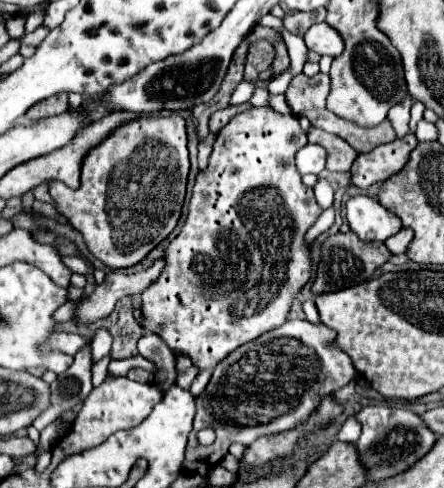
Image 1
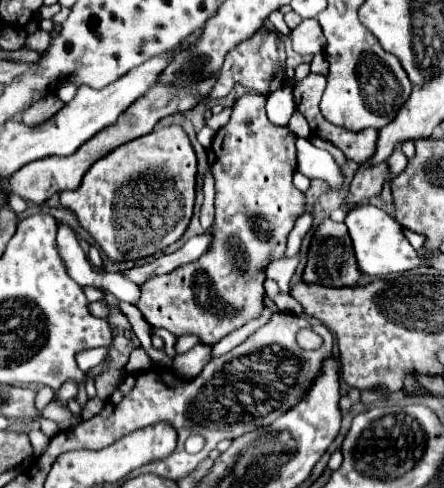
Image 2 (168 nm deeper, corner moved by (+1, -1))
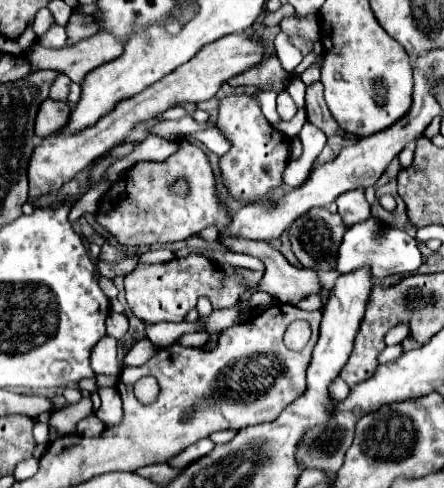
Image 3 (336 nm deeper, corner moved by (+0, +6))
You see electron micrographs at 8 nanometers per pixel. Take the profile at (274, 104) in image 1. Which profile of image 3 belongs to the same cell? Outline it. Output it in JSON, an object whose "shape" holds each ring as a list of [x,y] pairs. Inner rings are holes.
{"shape":[[[283,90],[279,96],[277,96],[277,114],[281,116],[281,120],[291,120],[297,112],[297,106],[293,102],[293,98],[289,96],[287,90]]]}

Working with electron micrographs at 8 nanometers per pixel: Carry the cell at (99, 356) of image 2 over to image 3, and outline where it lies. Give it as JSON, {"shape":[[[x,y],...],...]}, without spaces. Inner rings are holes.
{"shape":[[[105,336],[91,354],[91,366],[97,374],[117,376],[121,372],[121,360],[117,358],[117,340]]]}

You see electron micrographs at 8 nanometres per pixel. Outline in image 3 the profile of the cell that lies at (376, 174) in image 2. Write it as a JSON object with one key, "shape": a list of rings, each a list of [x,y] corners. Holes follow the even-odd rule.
{"shape":[[[351,190],[343,196],[337,198],[337,206],[339,206],[339,216],[343,218],[343,224],[347,228],[351,228],[353,224],[365,222],[371,216],[371,208],[365,200],[365,192],[363,190]]]}

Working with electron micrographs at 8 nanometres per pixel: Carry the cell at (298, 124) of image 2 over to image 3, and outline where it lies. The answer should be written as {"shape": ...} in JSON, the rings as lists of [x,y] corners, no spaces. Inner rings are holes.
{"shape":[[[293,78],[285,90],[291,94],[291,98],[295,100],[295,104],[297,104],[299,108],[303,108],[303,100],[305,100],[305,84],[303,84],[299,78]]]}

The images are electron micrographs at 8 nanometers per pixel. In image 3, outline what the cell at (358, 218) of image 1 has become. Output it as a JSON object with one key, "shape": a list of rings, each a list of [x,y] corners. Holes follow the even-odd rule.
{"shape":[[[369,218],[363,224],[357,224],[355,228],[347,230],[343,236],[343,242],[337,250],[337,260],[335,260],[335,272],[345,274],[345,272],[353,272],[355,268],[363,266],[363,264],[371,264],[371,272],[377,280],[381,280],[383,276],[391,276],[391,274],[411,274],[421,266],[421,252],[415,244],[415,239],[411,238],[407,232],[399,230],[399,228],[381,228],[379,226],[379,218]]]}

